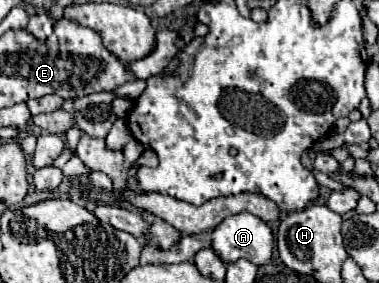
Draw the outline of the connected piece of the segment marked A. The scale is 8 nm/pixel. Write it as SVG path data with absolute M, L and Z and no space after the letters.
M235 214L233 218L225 218L225 222L221 222L211 232L211 248L223 262L235 262L239 258L245 258L255 266L261 266L271 260L273 234L271 234L271 228L261 218L253 214Z

